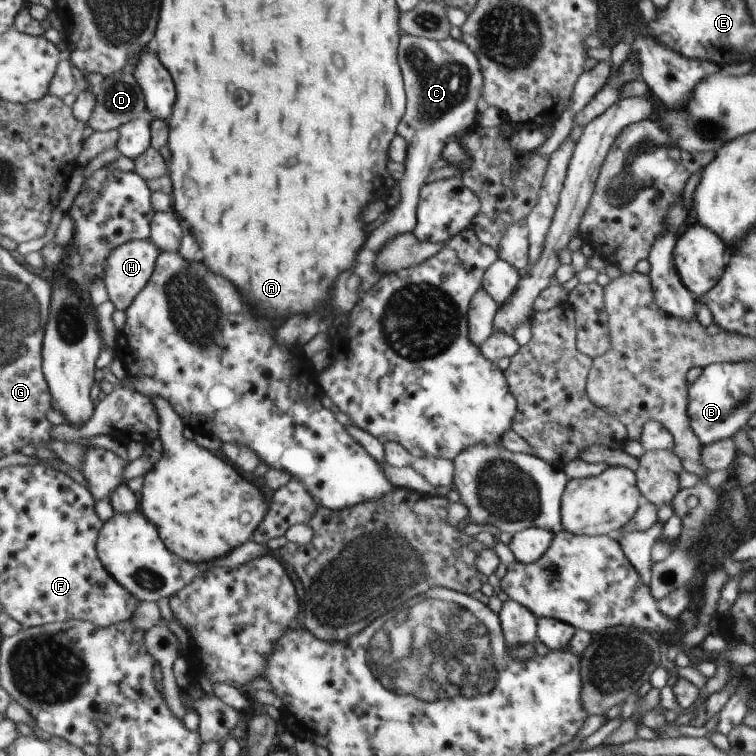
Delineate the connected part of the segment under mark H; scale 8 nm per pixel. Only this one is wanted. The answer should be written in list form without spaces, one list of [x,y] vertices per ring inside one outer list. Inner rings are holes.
[[[139,238],[133,242],[120,245],[111,255],[105,282],[115,307],[128,311],[137,300],[140,292],[148,287],[155,276],[157,264],[162,251],[150,238]]]

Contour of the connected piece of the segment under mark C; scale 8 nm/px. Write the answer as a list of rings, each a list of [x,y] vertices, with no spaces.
[[[408,36],[400,38],[400,68],[404,68],[404,84],[408,84],[408,116],[400,124],[400,136],[408,143],[402,179],[396,182],[400,202],[389,209],[388,219],[372,232],[367,249],[378,254],[387,242],[402,234],[412,233],[417,224],[419,193],[425,186],[432,165],[442,155],[446,144],[457,135],[476,125],[478,100],[483,91],[483,74],[478,58],[463,41],[446,38],[432,41]]]

